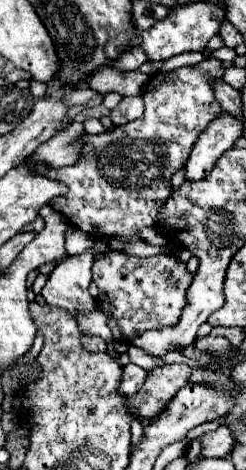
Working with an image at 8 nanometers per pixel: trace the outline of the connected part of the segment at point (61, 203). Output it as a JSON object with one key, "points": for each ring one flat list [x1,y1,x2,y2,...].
{"points":[[208,57,194,67,152,75,144,91,146,111,142,119,114,127,108,133,88,135,82,155,72,167,40,167,40,173,68,185,68,193,54,197,50,205,94,239,118,239,124,245,122,251,128,255,148,257,169,253,169,245,146,245,138,237,138,231,154,225,158,207,162,207,166,195,172,191,172,173,186,165,192,145,218,115,218,101,214,99,210,79,222,77,222,73,220,61]]}

